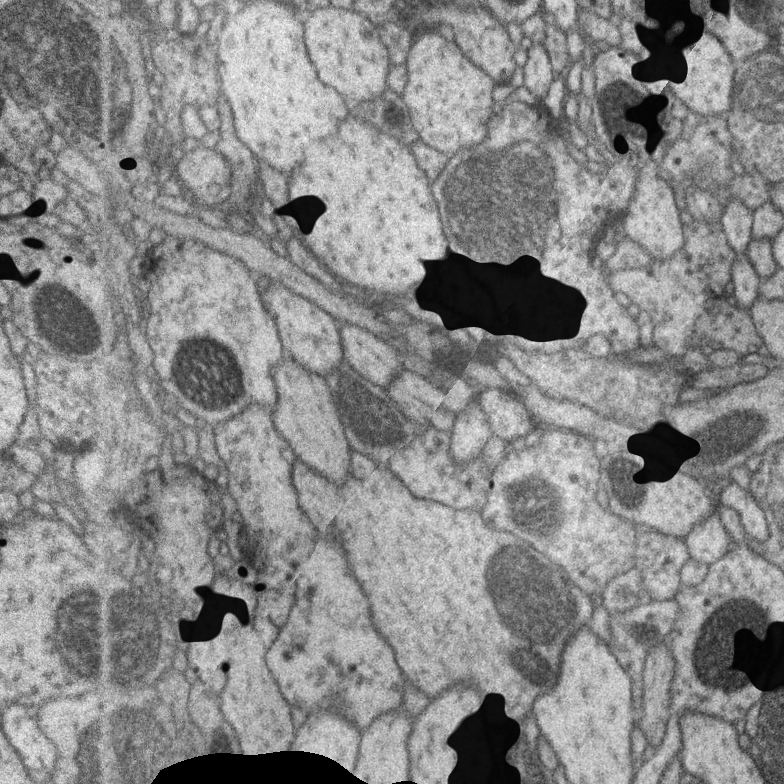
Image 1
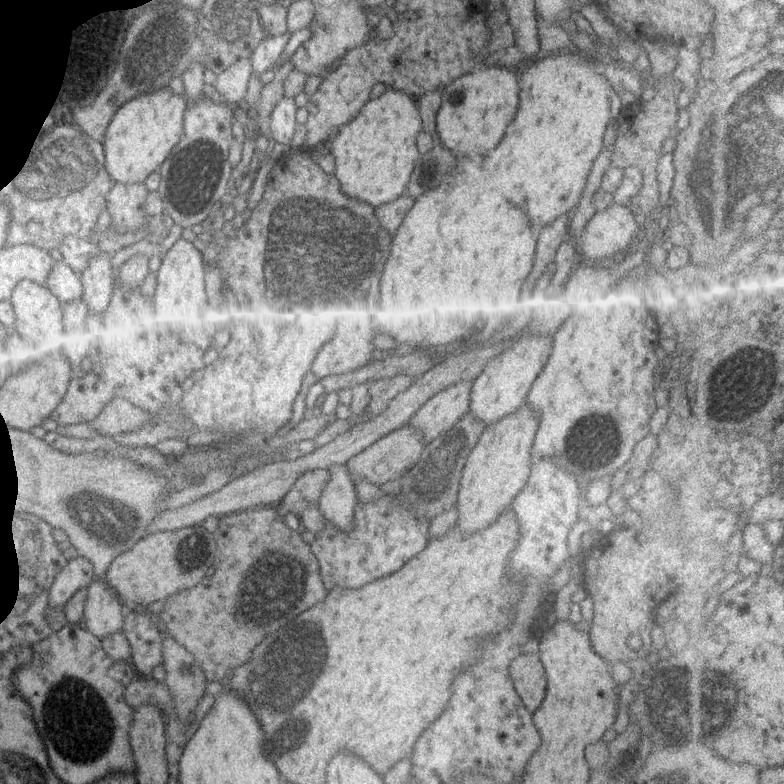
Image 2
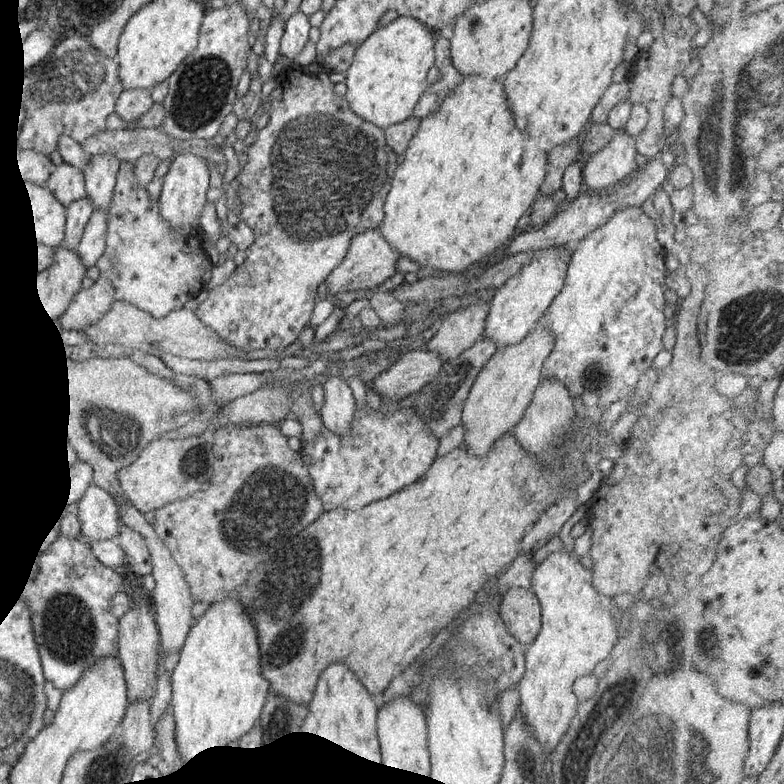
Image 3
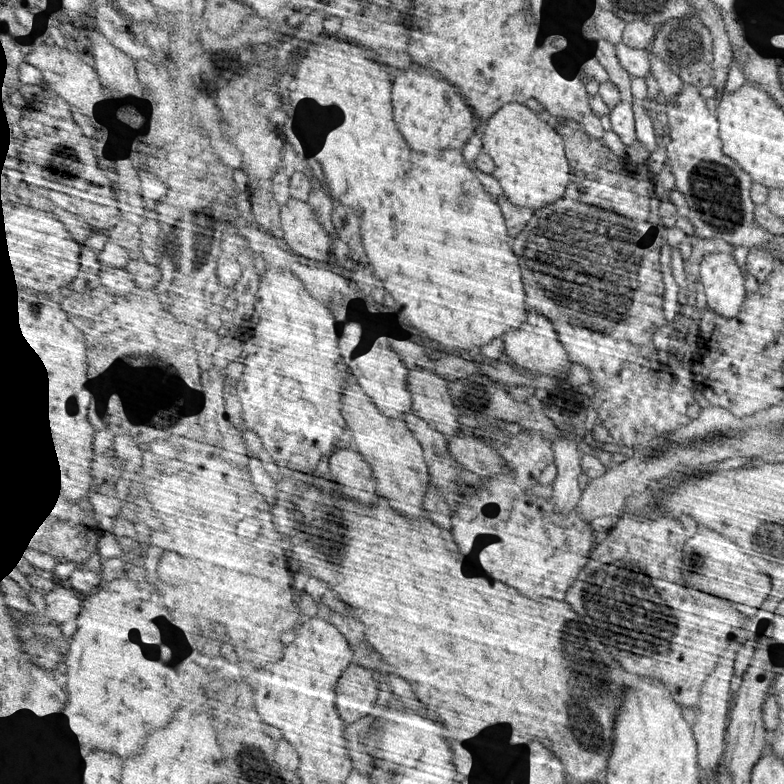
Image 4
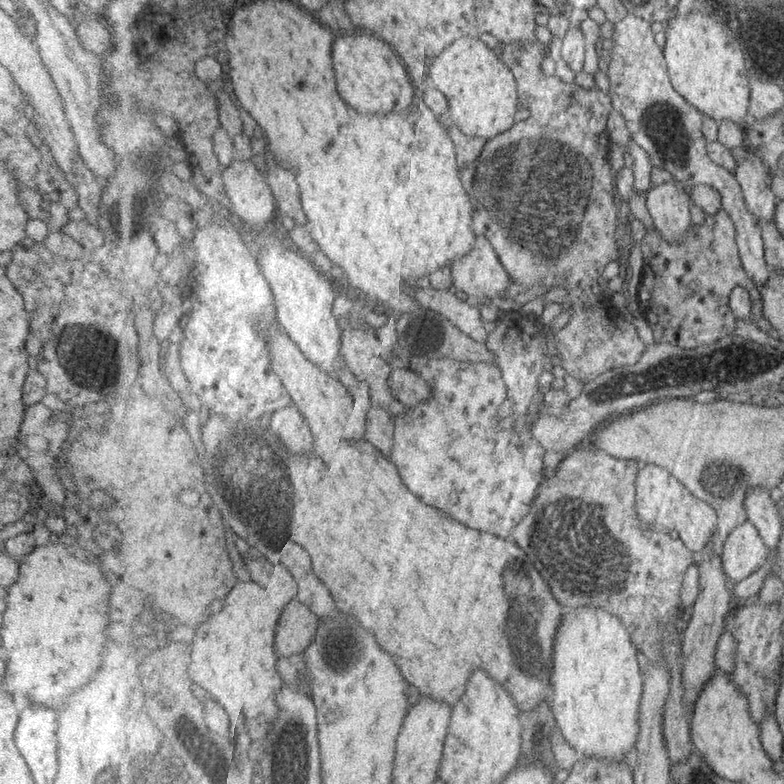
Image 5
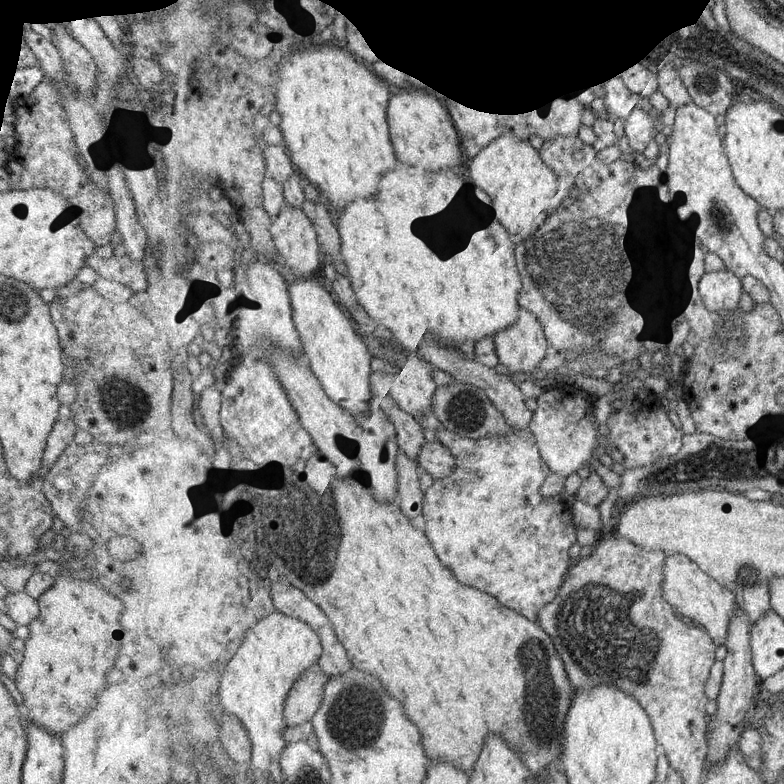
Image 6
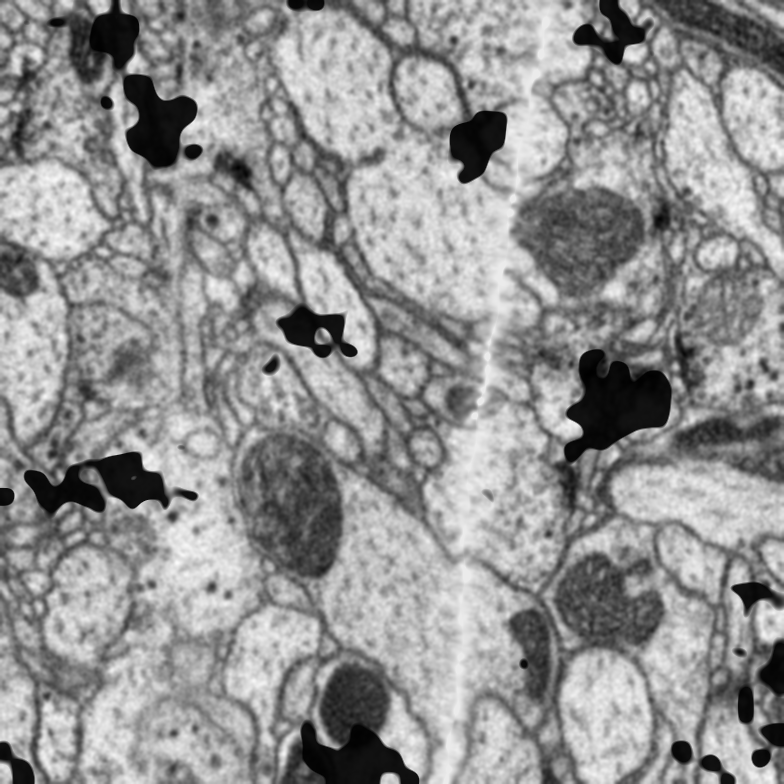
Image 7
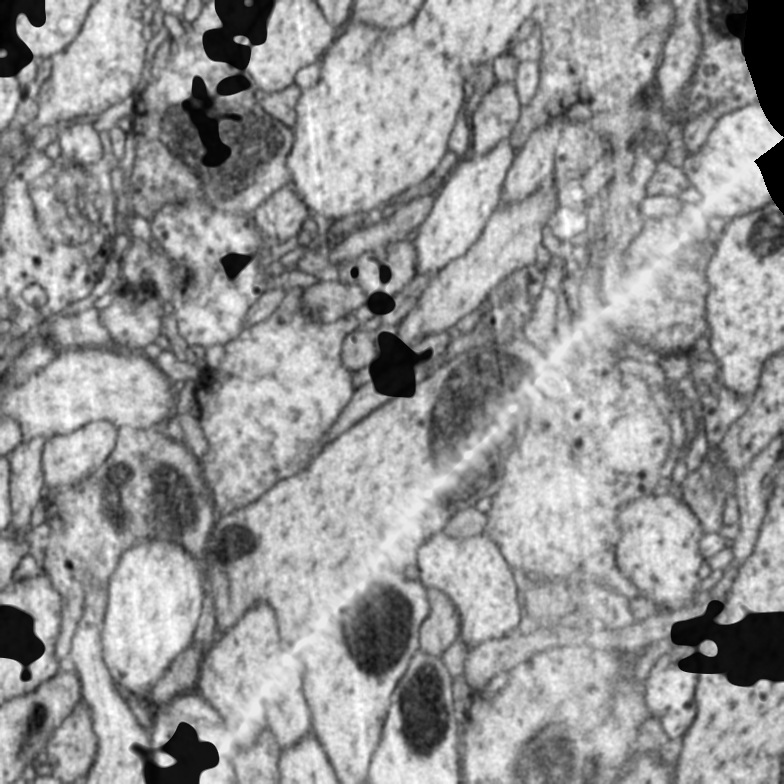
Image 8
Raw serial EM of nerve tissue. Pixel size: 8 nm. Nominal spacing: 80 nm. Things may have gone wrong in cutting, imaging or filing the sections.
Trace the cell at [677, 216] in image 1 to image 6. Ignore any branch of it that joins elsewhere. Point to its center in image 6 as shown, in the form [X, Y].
[722, 290]

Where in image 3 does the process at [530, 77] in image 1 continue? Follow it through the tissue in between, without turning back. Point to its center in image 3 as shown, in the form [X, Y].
[295, 32]

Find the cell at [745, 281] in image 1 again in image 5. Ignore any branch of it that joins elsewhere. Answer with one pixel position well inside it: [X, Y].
[659, 118]

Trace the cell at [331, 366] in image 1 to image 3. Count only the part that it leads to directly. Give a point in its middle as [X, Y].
[510, 311]

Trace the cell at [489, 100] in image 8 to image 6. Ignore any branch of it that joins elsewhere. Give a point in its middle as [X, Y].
[295, 233]

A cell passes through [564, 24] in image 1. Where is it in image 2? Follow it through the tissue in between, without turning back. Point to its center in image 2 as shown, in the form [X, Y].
[265, 55]

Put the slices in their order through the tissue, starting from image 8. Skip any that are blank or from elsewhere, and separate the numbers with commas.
8, 7, 6, 5, 4, 3, 2, 1

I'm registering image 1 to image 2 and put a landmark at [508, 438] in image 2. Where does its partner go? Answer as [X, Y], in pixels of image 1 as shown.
[296, 373]

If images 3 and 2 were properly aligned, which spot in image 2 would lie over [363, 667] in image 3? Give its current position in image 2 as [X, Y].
[371, 742]

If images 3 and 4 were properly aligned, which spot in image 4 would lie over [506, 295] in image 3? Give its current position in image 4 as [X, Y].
[395, 377]

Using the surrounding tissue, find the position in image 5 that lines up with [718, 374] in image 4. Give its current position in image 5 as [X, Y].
[664, 312]

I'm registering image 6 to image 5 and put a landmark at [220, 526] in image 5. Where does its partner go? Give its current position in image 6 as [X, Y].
[241, 579]

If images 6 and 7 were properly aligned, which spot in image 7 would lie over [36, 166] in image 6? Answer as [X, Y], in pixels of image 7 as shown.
[44, 141]

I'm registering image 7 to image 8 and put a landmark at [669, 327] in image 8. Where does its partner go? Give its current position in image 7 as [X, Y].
[101, 370]

